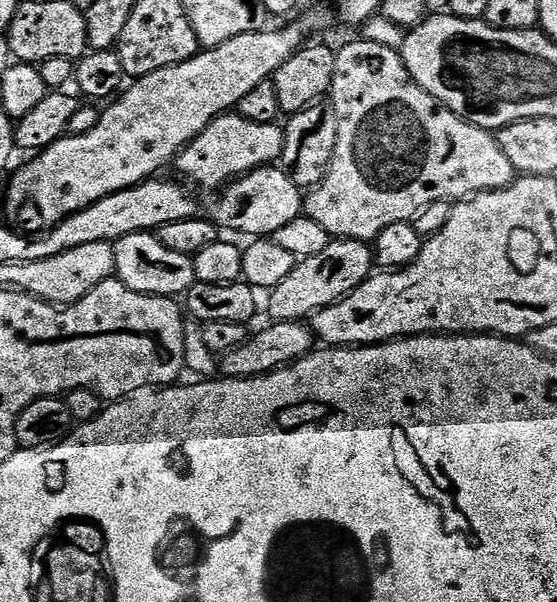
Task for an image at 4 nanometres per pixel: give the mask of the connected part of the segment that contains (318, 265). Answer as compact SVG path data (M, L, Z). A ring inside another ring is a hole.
M332 238L318 256L297 261L290 276L275 287L269 296L269 319L275 322L293 322L305 319L323 307L332 306L354 288L372 277L374 273L374 250L369 243L354 238Z

